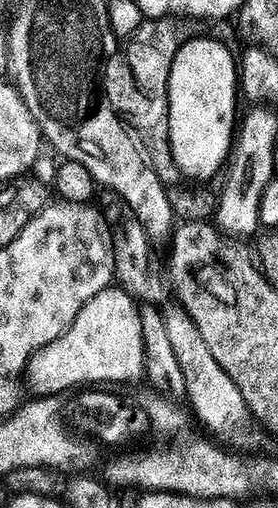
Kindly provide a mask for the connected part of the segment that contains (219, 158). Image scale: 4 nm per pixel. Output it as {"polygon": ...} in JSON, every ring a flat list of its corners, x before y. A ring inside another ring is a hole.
{"polygon":[[207,36,184,44,176,56,176,64,172,64,171,150,187,179,214,178,221,170,222,174,236,141,234,121,238,122,240,118,240,66,224,43,212,39]]}

